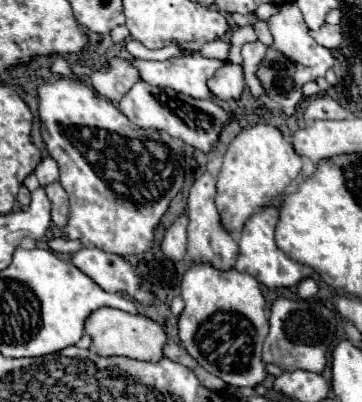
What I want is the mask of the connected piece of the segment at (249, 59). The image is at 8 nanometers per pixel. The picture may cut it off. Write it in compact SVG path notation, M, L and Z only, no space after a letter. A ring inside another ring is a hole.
M259 40L243 44L243 68L245 68L245 82L247 82L249 90L251 90L255 96L265 96L265 92L263 92L263 88L261 88L261 82L259 82L259 80L257 80L257 76L255 76L259 62L265 58L265 52L267 52L267 46L265 46L263 42L259 42Z

